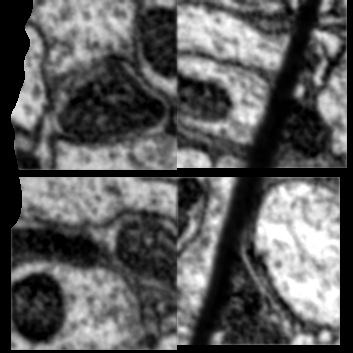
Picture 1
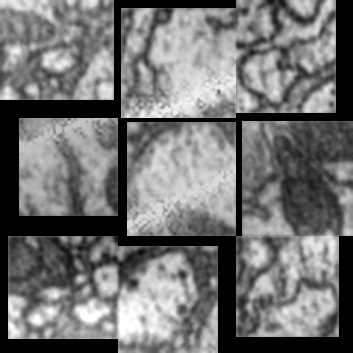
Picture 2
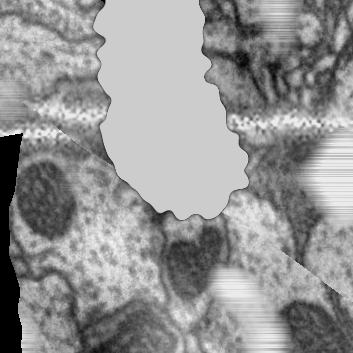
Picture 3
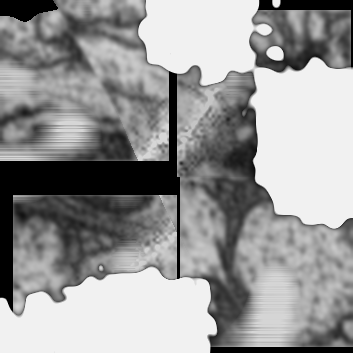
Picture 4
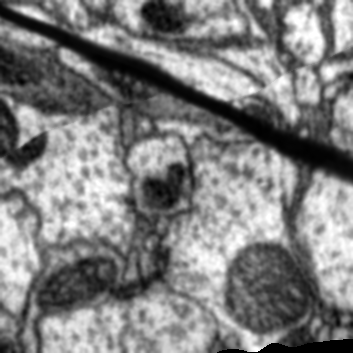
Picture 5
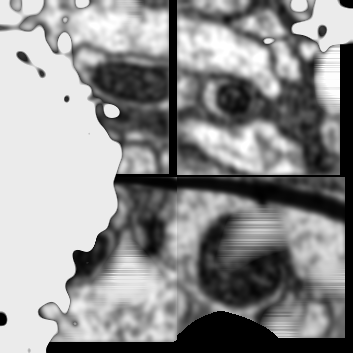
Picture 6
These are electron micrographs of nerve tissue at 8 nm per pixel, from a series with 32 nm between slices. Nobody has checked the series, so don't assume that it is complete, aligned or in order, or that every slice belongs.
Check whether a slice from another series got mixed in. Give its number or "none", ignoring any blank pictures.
2

